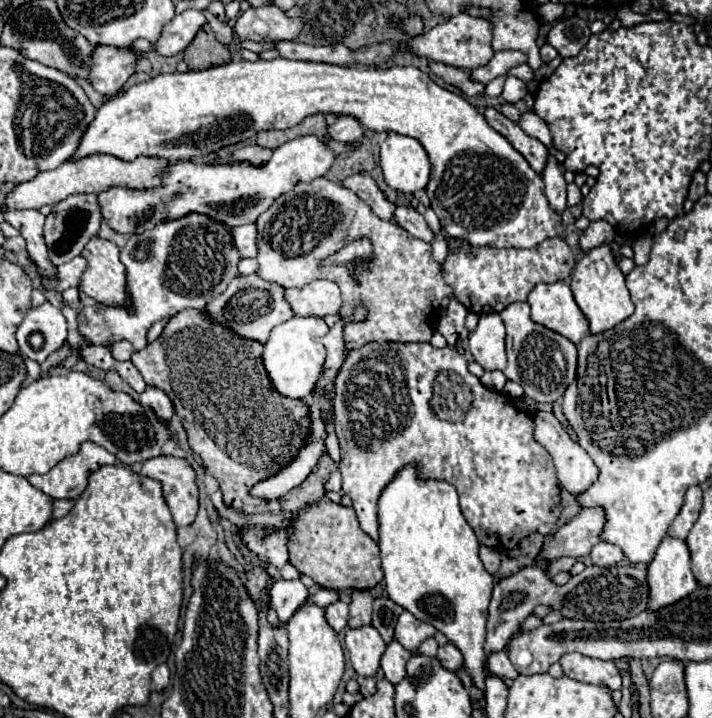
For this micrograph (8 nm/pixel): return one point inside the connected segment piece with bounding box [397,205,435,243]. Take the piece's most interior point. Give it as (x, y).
(410, 219)

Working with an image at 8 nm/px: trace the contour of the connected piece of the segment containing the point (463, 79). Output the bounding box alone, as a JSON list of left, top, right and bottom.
[429,61,485,95]

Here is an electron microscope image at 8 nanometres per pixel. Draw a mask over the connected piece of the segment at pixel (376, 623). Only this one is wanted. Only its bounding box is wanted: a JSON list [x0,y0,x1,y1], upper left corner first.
[373,599,403,643]

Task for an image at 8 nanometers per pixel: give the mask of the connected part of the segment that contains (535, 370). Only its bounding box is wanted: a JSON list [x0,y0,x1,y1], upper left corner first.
[501,303,577,403]

